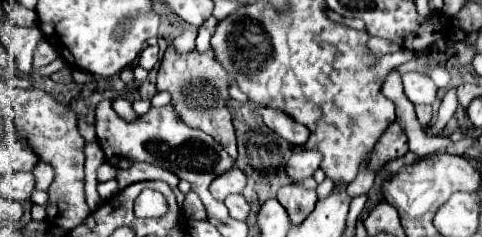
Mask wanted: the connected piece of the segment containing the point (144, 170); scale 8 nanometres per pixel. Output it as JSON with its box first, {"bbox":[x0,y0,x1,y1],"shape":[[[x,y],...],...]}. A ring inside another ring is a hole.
{"bbox":[117,164,179,190],"shape":[[[131,164],[125,170],[117,170],[117,184],[119,190],[123,190],[129,184],[150,180],[163,180],[171,186],[171,190],[177,188],[179,178],[173,176],[173,172],[165,172],[163,168],[153,168],[153,164]]]}

